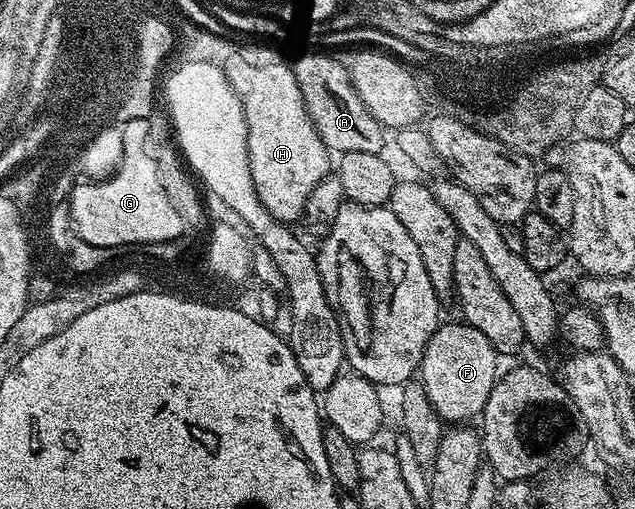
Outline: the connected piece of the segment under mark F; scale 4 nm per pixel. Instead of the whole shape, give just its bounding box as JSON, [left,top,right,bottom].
[417,322,500,425]

